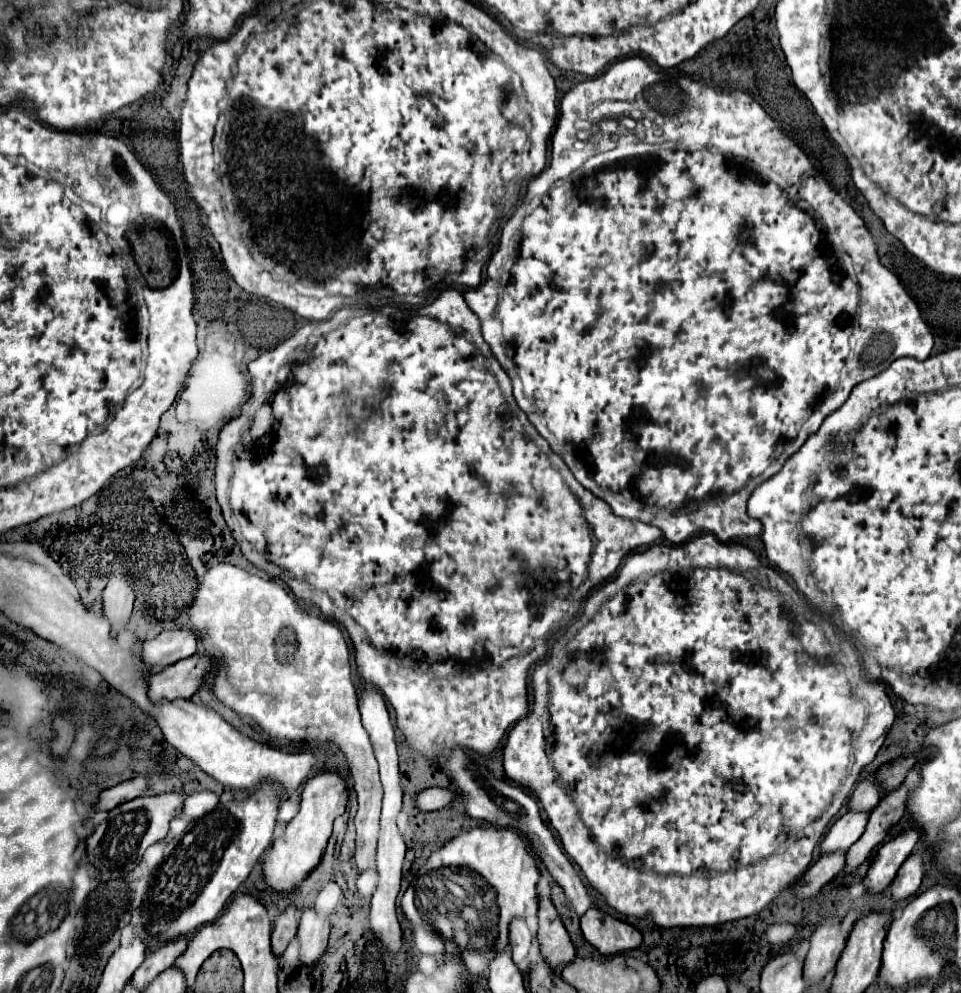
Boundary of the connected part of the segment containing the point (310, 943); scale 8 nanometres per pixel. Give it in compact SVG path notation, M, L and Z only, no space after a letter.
M314 906L304 908L302 918L300 918L300 928L298 928L300 960L304 964L310 966L320 960L328 944L328 934L330 934L330 922L318 916Z

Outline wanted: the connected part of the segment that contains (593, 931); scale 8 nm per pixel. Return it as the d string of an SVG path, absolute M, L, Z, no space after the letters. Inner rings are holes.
M590 908L580 918L580 924L584 938L604 956L638 948L642 944L642 934L634 926L600 912L598 908Z

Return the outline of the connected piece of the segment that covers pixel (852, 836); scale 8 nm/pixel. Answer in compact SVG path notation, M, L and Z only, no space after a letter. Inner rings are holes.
M848 812L842 818L838 818L828 830L826 838L822 840L822 852L850 848L862 836L868 824L868 816L870 812Z

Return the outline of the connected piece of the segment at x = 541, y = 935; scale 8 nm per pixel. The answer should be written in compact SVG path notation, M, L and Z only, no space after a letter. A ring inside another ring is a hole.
M540 896L538 908L538 942L546 962L558 970L576 958L574 944L550 900L550 896Z

